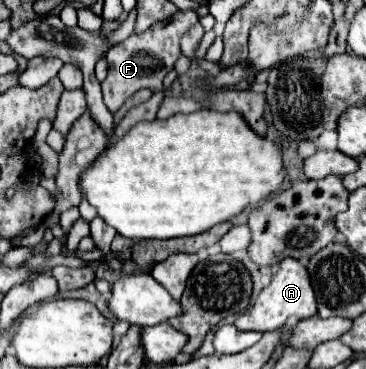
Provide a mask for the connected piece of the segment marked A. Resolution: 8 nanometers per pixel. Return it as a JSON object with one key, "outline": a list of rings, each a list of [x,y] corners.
{"outline":[[[284,258],[280,262],[280,270],[274,274],[272,282],[260,292],[254,306],[236,320],[236,328],[268,332],[268,330],[282,328],[288,322],[288,318],[292,318],[292,316],[298,320],[304,320],[314,314],[316,314],[316,294],[314,294],[308,270],[298,260]]]}

